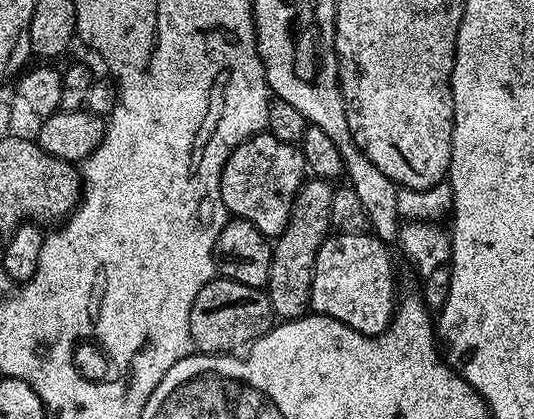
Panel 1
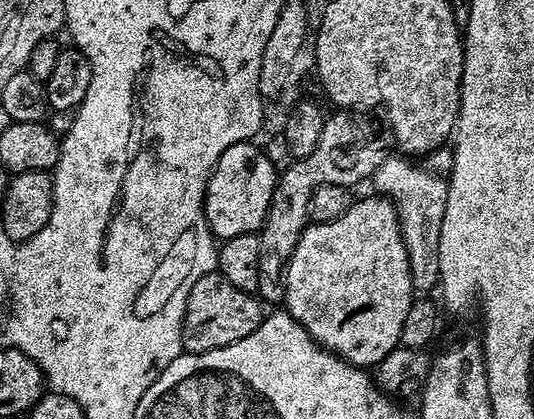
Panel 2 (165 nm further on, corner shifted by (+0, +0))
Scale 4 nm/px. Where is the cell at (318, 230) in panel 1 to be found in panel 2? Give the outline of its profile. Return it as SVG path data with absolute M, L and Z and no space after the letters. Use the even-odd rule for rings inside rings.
M336 110L333 113L333 116L331 113L324 121L322 134L318 137L318 146L310 150L310 154L293 159L279 173L270 210L258 233L260 273L256 292L265 305L279 305L284 299L284 272L288 268L288 259L294 254L294 246L298 246L298 238L302 238L310 223L308 211L314 190L318 190L318 186L323 184L337 184L351 189L352 184L360 184L363 180L365 183L375 174L376 168L382 166L386 157L385 151L367 144L356 133L356 124L348 117L351 115L347 111Z

